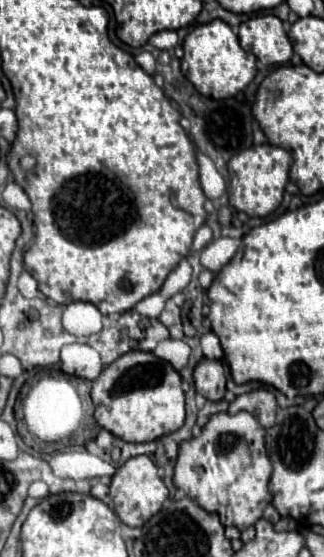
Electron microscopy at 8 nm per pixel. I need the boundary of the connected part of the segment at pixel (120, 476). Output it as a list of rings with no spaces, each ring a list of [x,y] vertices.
[[[135,456],[129,458],[113,476],[111,480],[111,492],[109,498],[113,502],[115,514],[121,518],[123,524],[127,526],[143,526],[153,514],[157,514],[169,496],[167,486],[157,474],[157,466],[151,462],[149,456]]]

